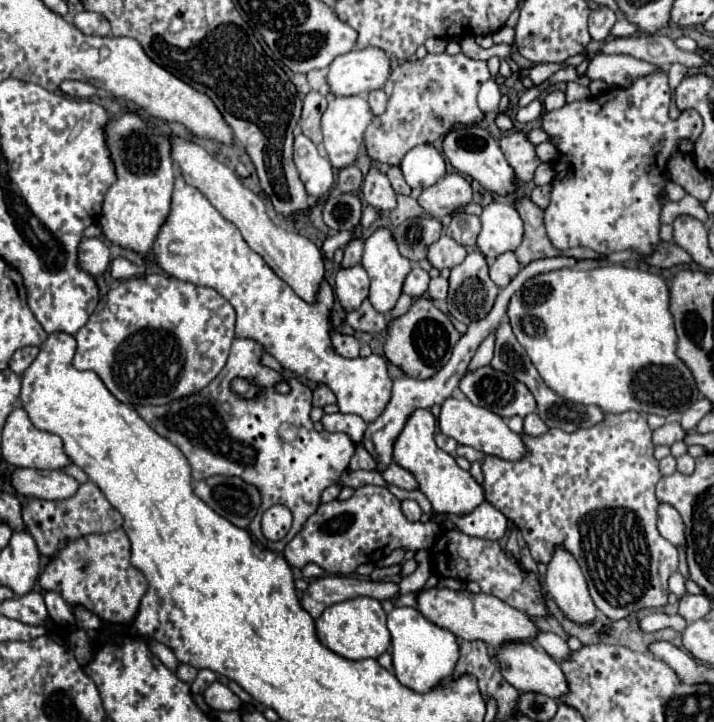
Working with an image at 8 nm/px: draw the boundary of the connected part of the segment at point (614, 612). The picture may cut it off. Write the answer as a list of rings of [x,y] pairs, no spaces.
[[[638,411],[606,415],[600,425],[564,433],[550,429],[540,437],[522,435],[526,453],[520,461],[488,455],[482,461],[486,501],[502,511],[520,529],[536,563],[550,563],[556,547],[566,549],[578,561],[594,605],[610,619],[620,621],[638,609],[658,609],[668,603],[668,577],[678,569],[678,549],[660,537],[656,529],[656,483],[662,479],[654,459],[652,429]]]

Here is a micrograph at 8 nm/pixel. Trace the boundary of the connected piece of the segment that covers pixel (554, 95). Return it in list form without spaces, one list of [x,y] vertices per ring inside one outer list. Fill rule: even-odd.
[[[552,91],[544,97],[544,109],[552,111],[552,109],[558,109],[564,105],[564,93],[562,91]]]

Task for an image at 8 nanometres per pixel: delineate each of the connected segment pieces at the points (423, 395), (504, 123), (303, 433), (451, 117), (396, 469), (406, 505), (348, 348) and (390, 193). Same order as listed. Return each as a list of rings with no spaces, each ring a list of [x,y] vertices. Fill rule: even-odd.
[[[570,257],[538,259],[538,261],[530,263],[530,265],[526,265],[526,267],[512,279],[512,283],[510,283],[506,289],[500,291],[500,295],[498,295],[498,299],[496,299],[496,303],[494,303],[490,315],[488,315],[486,319],[482,319],[482,321],[478,321],[478,323],[472,323],[472,325],[468,327],[468,333],[462,335],[460,341],[456,343],[456,347],[454,347],[454,351],[452,351],[452,359],[450,359],[436,375],[432,375],[430,379],[424,379],[424,381],[422,381],[422,379],[412,379],[412,377],[402,377],[402,379],[398,379],[398,381],[394,383],[394,387],[392,387],[392,399],[390,399],[388,407],[384,409],[384,413],[382,413],[374,423],[368,425],[366,435],[364,435],[364,441],[362,441],[362,445],[366,447],[366,451],[368,451],[372,457],[378,457],[380,469],[386,467],[386,465],[392,461],[394,443],[396,443],[398,435],[402,433],[402,429],[404,429],[408,417],[410,417],[416,409],[432,409],[434,405],[440,405],[446,397],[452,395],[452,391],[458,387],[458,379],[466,373],[466,369],[468,369],[468,365],[470,365],[470,359],[472,359],[472,355],[476,353],[478,345],[500,325],[502,317],[506,315],[506,307],[508,307],[508,301],[510,301],[512,293],[514,293],[516,289],[520,289],[522,283],[524,283],[526,279],[530,279],[530,277],[534,277],[534,275],[538,275],[538,273],[546,273],[546,271],[554,271],[554,269],[562,269],[562,267],[574,267],[574,265],[578,265],[578,261],[574,261],[574,259],[570,259]]]
[[[502,97],[502,101],[500,101],[500,107],[498,107],[498,115],[496,115],[496,125],[498,125],[498,129],[502,129],[502,131],[506,131],[506,129],[512,129],[514,127],[514,123],[512,123],[512,119],[508,117],[508,113],[506,113],[506,109],[508,109],[508,97]]]
[[[234,339],[232,349],[230,349],[230,357],[226,367],[222,369],[222,373],[202,391],[192,393],[188,397],[182,397],[174,403],[162,405],[162,407],[154,407],[154,405],[134,405],[134,409],[138,411],[138,415],[162,437],[166,437],[170,443],[174,443],[184,457],[188,459],[190,467],[192,467],[192,477],[194,479],[208,479],[212,475],[236,475],[240,479],[244,479],[246,483],[254,485],[260,495],[262,495],[262,507],[258,509],[258,515],[254,517],[254,521],[250,523],[248,531],[270,551],[282,551],[286,547],[286,543],[290,543],[290,539],[294,535],[298,535],[306,523],[306,519],[310,515],[316,513],[318,505],[320,505],[320,495],[326,487],[334,485],[340,481],[340,475],[348,469],[350,457],[354,455],[354,443],[346,433],[318,433],[310,421],[310,409],[312,409],[312,391],[300,383],[296,377],[284,377],[282,373],[262,367],[260,365],[260,355],[264,353],[264,349],[250,339]],[[236,379],[248,379],[252,385],[260,387],[262,393],[256,393],[252,399],[240,397],[232,391],[230,383]],[[286,381],[290,385],[288,393],[278,393],[276,385]],[[282,423],[292,423],[298,429],[298,437],[292,443],[286,443],[280,439],[278,435],[278,425]],[[272,505],[286,505],[292,515],[294,515],[294,525],[290,529],[290,533],[282,539],[282,541],[268,541],[262,531],[260,531],[260,517],[266,509],[270,509]]]
[[[428,53],[424,59],[402,63],[392,71],[388,83],[384,85],[384,91],[388,95],[386,111],[374,117],[364,133],[368,157],[378,163],[398,165],[406,151],[410,151],[412,147],[436,141],[438,137],[446,135],[446,131],[450,131],[454,125],[478,123],[484,113],[476,103],[476,95],[482,81],[488,79],[490,73],[486,61],[474,61],[462,53]],[[434,79],[440,85],[436,93],[426,89],[426,85]]]
[[[390,463],[384,471],[380,471],[380,475],[384,477],[386,483],[396,485],[396,487],[400,487],[400,489],[408,489],[408,491],[410,491],[410,489],[416,489],[416,487],[418,487],[414,475],[412,475],[410,471],[406,471],[406,469],[402,469],[402,467],[396,465],[396,463]]]
[[[402,501],[402,513],[406,515],[406,519],[410,519],[410,521],[420,521],[420,515],[422,515],[422,511],[420,511],[420,505],[416,503],[416,501]]]
[[[336,333],[336,335],[332,335],[332,345],[334,345],[334,351],[336,351],[340,357],[348,357],[348,359],[358,357],[360,343],[358,343],[358,339],[352,337],[352,335]]]
[[[370,169],[362,183],[362,195],[370,207],[374,207],[380,215],[386,215],[396,209],[396,193],[384,173],[378,169]]]

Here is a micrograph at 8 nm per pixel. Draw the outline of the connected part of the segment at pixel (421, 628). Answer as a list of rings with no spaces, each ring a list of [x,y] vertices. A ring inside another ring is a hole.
[[[394,607],[388,613],[388,631],[392,635],[392,663],[398,681],[412,691],[426,693],[434,689],[440,681],[450,679],[454,665],[458,661],[458,639],[434,623],[430,623],[414,607]]]

